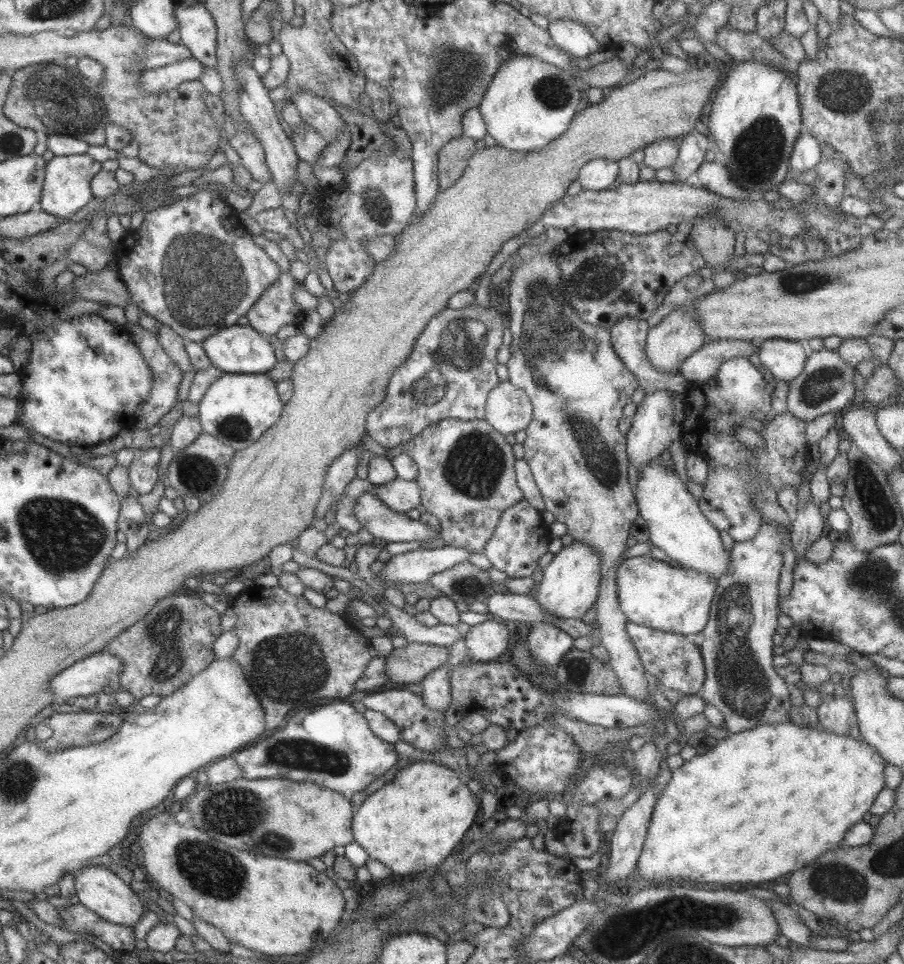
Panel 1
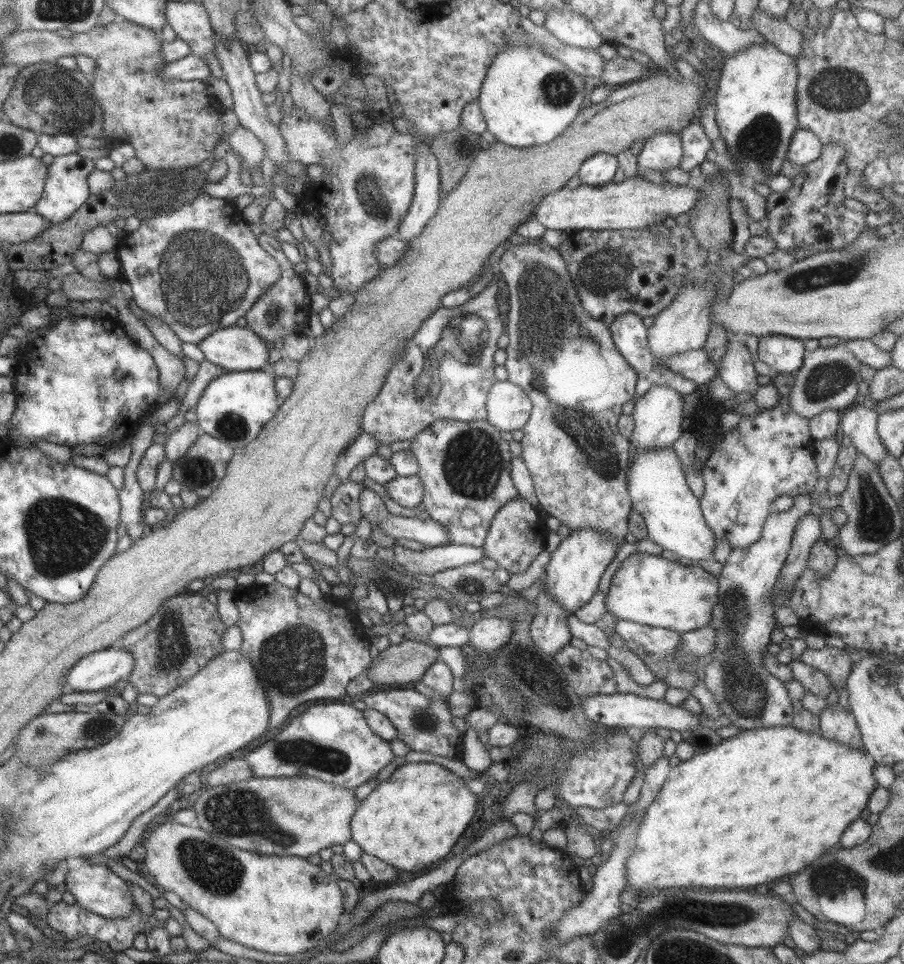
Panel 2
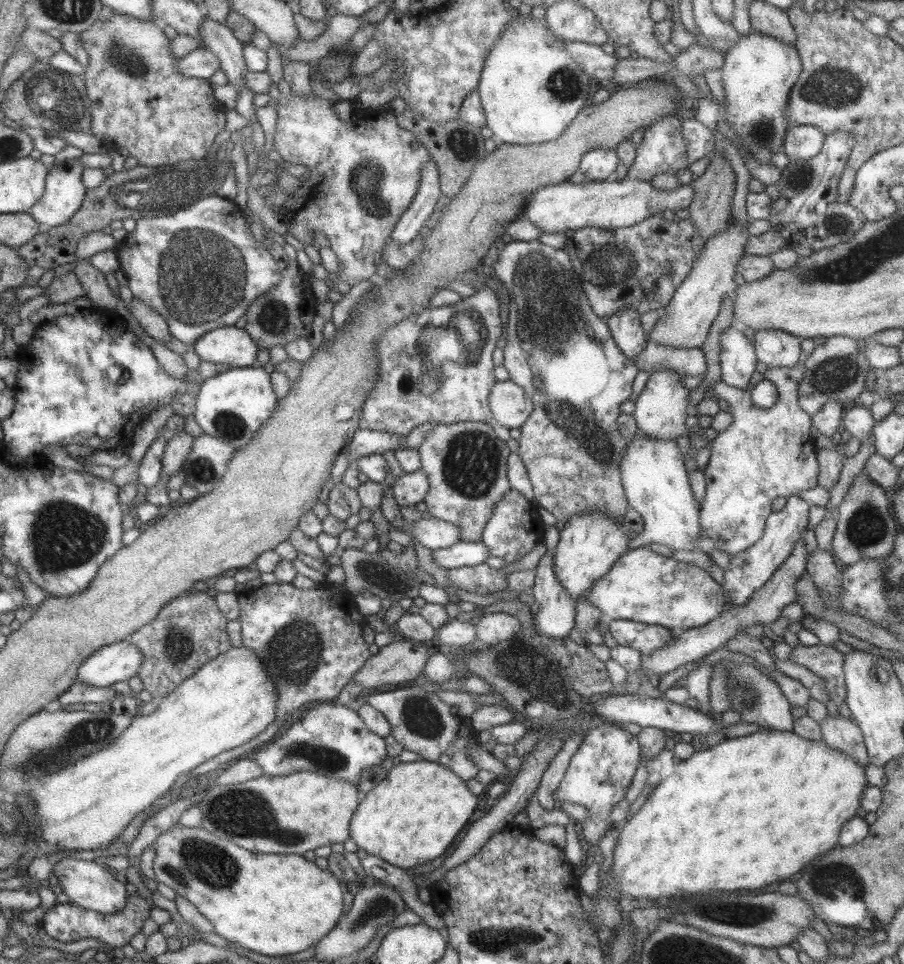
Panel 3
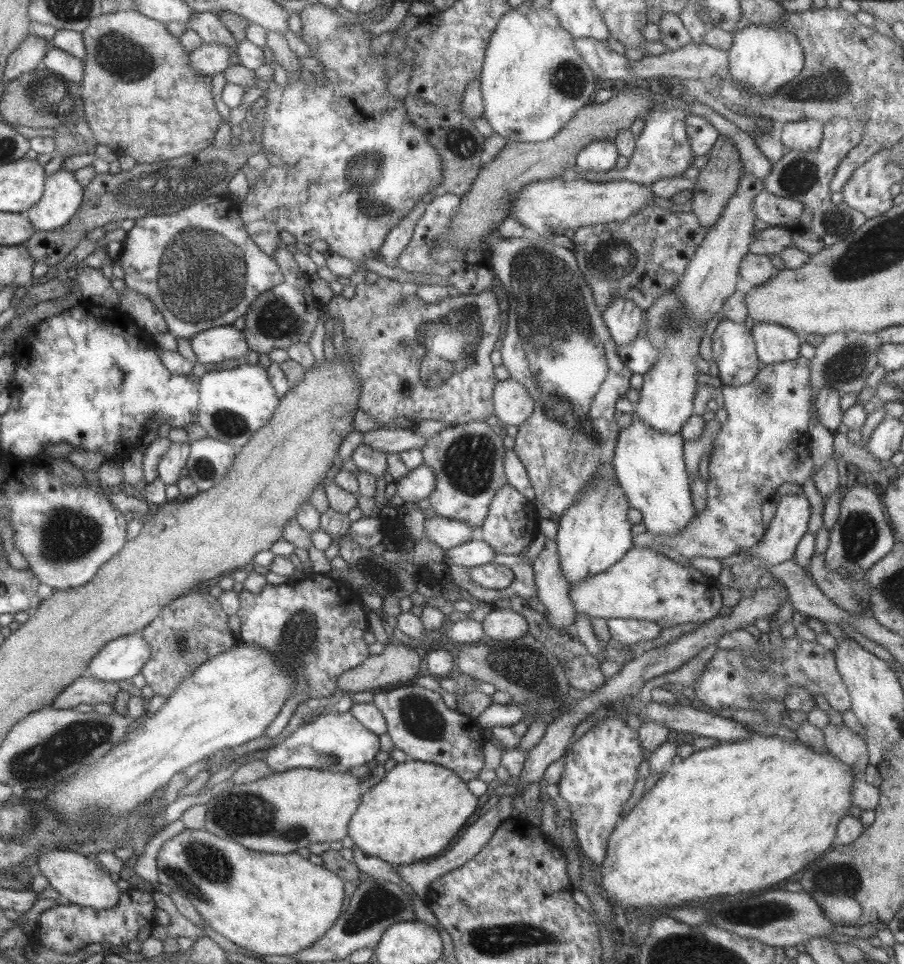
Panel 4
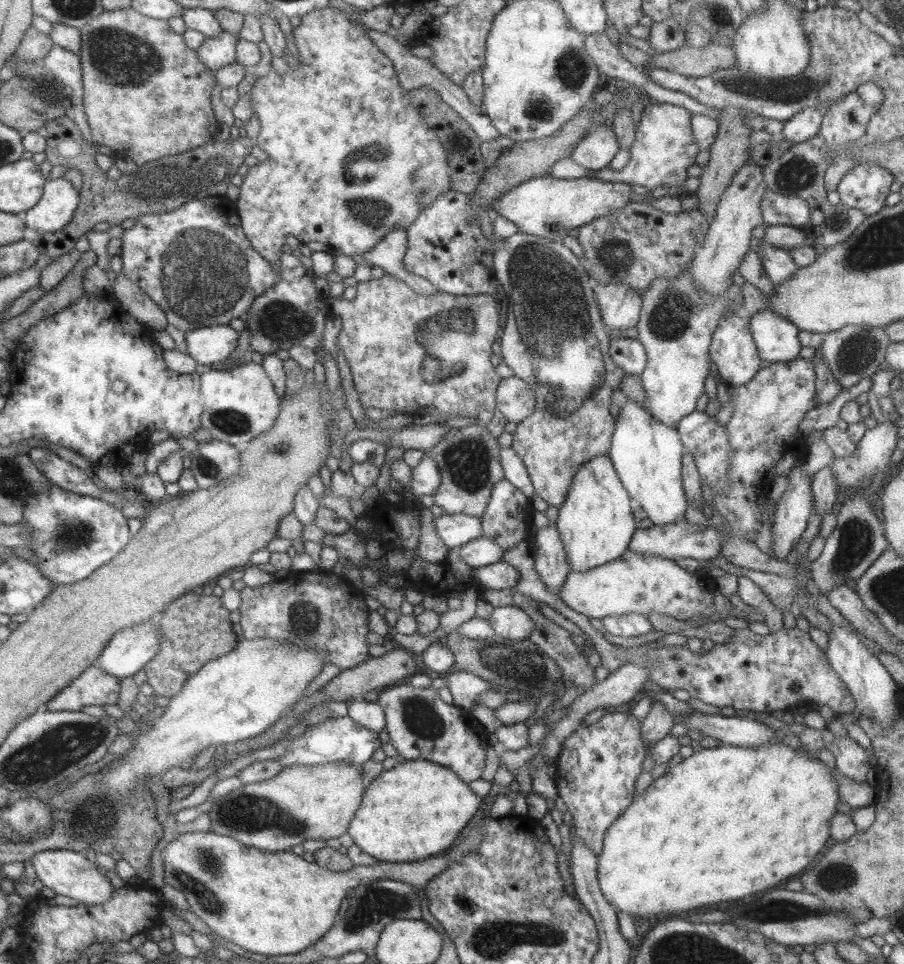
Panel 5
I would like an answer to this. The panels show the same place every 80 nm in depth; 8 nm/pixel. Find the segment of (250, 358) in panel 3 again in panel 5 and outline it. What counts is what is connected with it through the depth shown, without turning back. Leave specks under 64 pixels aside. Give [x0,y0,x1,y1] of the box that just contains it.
[185,325,239,366]

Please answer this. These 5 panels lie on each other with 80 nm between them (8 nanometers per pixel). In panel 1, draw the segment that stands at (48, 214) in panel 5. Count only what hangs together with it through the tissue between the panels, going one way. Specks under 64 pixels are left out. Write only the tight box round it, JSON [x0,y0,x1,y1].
[37,154,101,220]

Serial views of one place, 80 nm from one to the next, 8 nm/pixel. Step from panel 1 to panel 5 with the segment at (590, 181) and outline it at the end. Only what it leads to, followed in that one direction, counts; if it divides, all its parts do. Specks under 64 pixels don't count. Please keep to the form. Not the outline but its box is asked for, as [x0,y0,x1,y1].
[570,126,619,168]

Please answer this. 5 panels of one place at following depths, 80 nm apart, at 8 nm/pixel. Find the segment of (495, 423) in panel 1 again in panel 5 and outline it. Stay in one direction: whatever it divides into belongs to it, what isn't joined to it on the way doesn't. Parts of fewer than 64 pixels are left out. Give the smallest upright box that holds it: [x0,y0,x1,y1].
[496,375,536,421]

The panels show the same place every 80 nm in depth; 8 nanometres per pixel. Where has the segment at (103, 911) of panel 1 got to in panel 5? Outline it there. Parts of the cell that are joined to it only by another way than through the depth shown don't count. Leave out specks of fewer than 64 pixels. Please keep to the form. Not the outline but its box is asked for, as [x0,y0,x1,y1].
[30,849,113,905]

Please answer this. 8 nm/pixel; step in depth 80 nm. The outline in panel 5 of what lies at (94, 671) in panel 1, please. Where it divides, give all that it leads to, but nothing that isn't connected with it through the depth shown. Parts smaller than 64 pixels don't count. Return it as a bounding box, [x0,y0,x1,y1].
[95,622,159,677]

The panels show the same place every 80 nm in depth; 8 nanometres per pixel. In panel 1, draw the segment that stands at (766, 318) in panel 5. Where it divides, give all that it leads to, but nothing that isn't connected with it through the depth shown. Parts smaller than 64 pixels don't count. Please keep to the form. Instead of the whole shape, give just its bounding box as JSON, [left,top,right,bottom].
[757,338,807,382]

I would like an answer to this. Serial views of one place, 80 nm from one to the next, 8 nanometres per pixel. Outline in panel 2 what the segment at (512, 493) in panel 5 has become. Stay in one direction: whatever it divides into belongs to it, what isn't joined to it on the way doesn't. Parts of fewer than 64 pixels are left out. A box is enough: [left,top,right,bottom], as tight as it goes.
[482,495,548,575]

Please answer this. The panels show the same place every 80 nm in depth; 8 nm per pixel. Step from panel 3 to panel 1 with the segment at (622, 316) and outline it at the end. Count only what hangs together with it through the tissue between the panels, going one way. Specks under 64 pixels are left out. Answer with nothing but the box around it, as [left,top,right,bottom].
[608,315,692,394]

